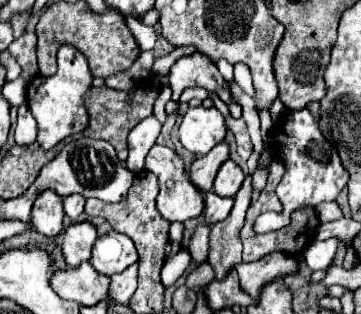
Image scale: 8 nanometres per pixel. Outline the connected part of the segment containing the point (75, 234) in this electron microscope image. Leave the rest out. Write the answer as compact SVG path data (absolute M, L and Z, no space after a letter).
M91 222L71 224L63 234L63 258L71 268L77 268L81 262L91 258L91 248L97 240L97 228Z

